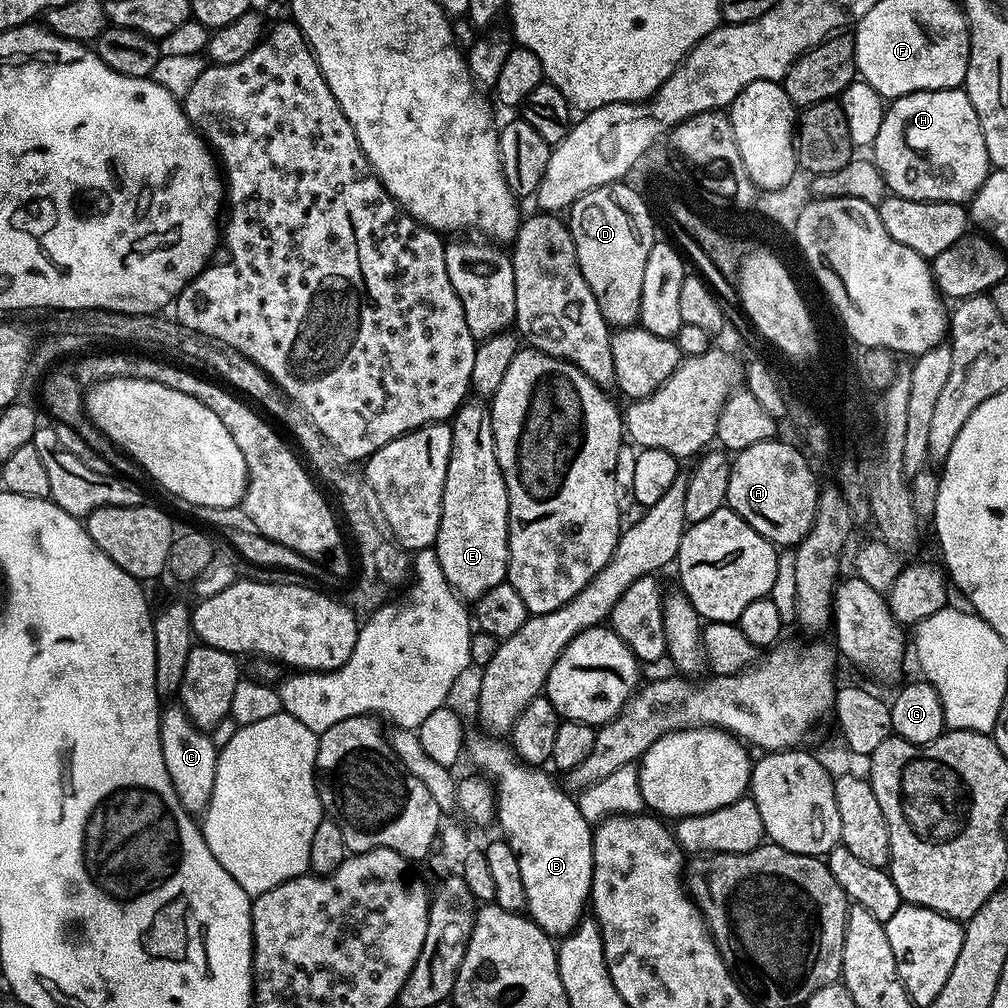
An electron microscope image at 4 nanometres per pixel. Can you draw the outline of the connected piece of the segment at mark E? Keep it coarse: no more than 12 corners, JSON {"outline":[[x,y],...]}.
{"outline":[[489,405],[450,423],[434,547],[475,602],[508,575],[508,491]]}

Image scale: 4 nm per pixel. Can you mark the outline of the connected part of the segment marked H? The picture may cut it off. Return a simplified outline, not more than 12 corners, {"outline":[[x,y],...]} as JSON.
{"outline":[[963,87],[895,97],[887,191],[964,204],[990,171]]}

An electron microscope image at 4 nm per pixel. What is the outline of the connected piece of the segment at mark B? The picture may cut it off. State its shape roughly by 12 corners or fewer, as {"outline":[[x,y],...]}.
{"outline":[[488,734],[467,755],[494,782],[527,915],[581,923],[592,834],[577,801]]}

